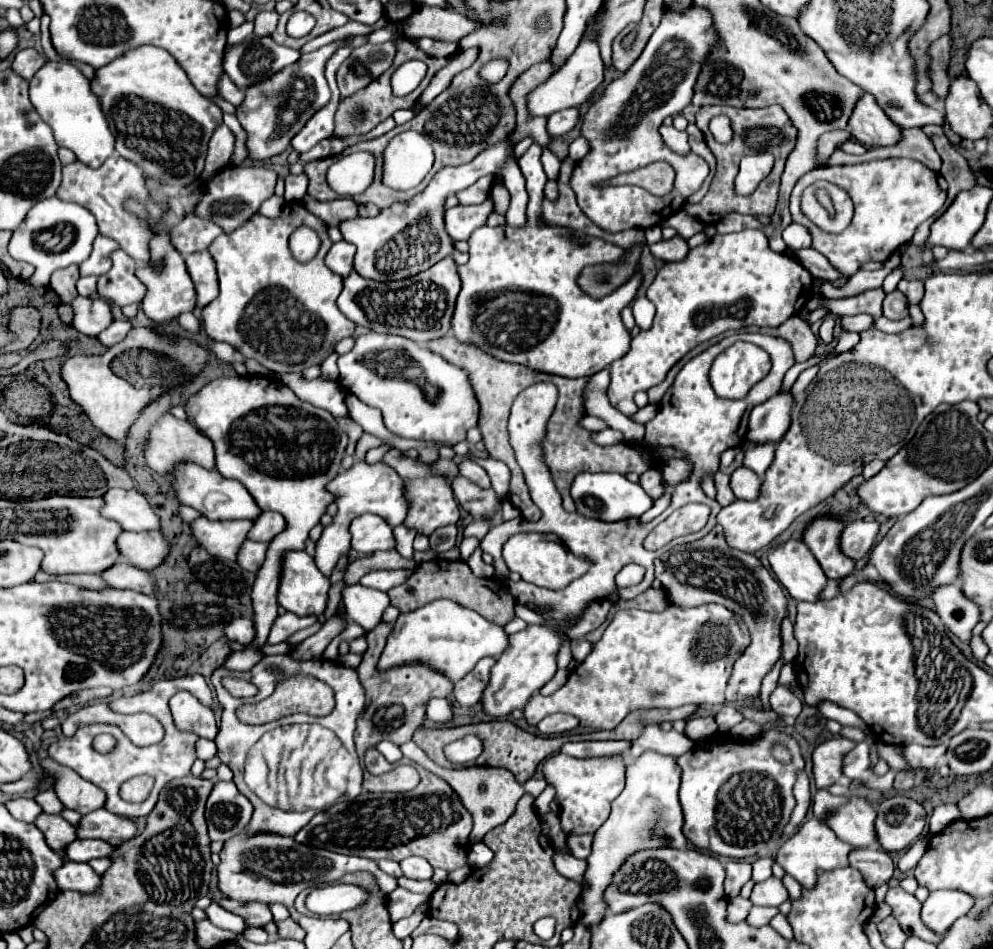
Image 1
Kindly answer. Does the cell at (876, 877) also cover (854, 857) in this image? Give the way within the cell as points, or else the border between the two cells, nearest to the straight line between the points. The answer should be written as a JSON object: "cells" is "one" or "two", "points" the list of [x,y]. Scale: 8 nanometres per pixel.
{"cells":"one","points":[[857,864]]}

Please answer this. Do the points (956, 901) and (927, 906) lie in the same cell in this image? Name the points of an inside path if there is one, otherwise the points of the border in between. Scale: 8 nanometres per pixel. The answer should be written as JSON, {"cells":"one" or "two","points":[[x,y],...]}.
{"cells":"one","points":[[942,905]]}

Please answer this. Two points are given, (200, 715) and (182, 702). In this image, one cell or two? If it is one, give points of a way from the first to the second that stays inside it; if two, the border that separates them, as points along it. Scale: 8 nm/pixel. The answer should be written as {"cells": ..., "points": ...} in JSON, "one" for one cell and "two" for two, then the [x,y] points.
{"cells":"one","points":[[191,709]]}

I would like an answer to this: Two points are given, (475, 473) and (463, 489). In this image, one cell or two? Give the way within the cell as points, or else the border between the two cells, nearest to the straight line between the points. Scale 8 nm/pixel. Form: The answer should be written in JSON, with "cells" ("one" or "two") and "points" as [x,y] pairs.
{"cells":"two","points":[[460,476],[469,479],[472,483],[475,483],[476,485],[478,485],[478,487],[481,487],[482,489],[486,490],[492,488]]}

